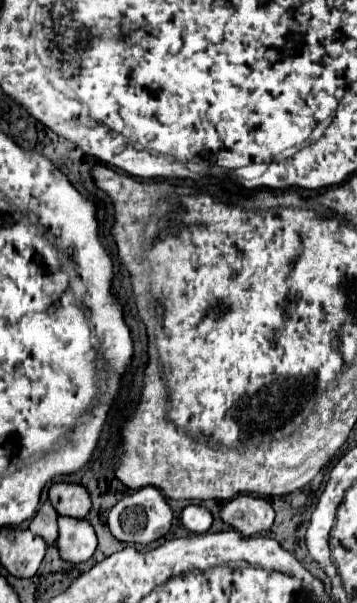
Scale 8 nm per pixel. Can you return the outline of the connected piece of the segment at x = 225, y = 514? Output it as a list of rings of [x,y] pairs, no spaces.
[[[236,496],[222,506],[220,518],[242,536],[254,536],[270,530],[274,522],[274,508],[264,498]]]

